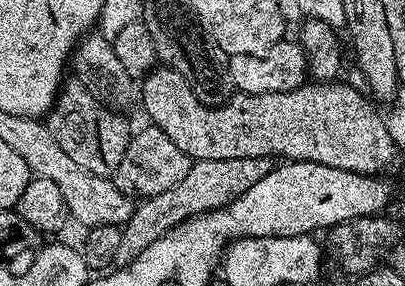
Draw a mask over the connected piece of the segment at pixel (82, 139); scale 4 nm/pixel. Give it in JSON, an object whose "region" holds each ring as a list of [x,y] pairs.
{"region":[[[69,80],[64,82],[57,100],[53,102],[53,107],[47,114],[51,135],[55,143],[63,147],[64,153],[76,165],[83,167],[83,171],[91,171],[91,175],[112,178],[129,146],[131,128],[129,129],[128,123],[117,114],[120,112],[98,101],[80,81]]]}

